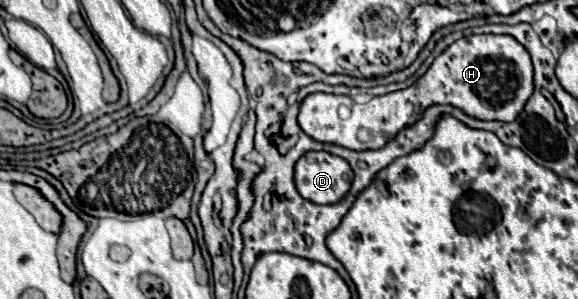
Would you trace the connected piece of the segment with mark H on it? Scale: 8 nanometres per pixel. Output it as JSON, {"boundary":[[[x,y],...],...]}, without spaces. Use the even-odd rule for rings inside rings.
{"boundary":[[[471,34],[469,38],[459,38],[451,46],[447,46],[429,66],[429,70],[409,88],[389,92],[383,96],[373,96],[365,104],[357,104],[351,96],[343,94],[325,94],[325,92],[313,92],[301,100],[299,108],[299,126],[305,134],[319,142],[331,142],[339,144],[351,150],[377,150],[383,148],[385,142],[395,138],[399,130],[413,124],[423,116],[423,110],[431,104],[451,104],[461,108],[465,114],[479,118],[479,120],[499,120],[499,122],[513,122],[517,114],[523,110],[525,102],[533,94],[533,64],[529,52],[507,34]],[[365,128],[369,130],[369,142],[359,142],[357,132]]]}

